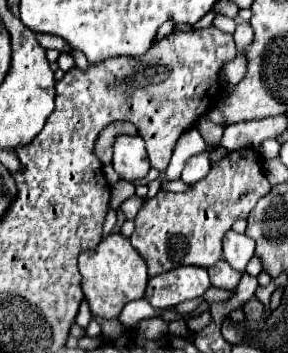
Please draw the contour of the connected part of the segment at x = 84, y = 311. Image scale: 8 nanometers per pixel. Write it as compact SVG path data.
M83 301L81 303L81 307L79 307L79 313L77 313L77 317L75 317L75 323L81 327L81 329L85 329L87 325L89 325L89 321L93 319L93 315L91 315L91 309L89 309L89 303L87 301Z

